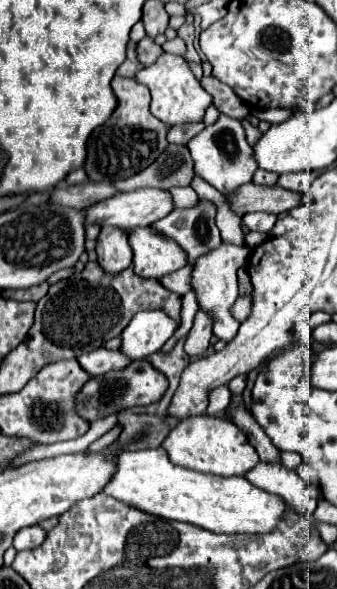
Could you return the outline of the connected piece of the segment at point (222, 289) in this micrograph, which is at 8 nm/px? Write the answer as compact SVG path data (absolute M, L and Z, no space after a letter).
M222 241L220 247L204 253L204 257L198 257L192 263L190 287L196 293L198 307L200 307L200 311L210 315L210 319L212 319L212 333L218 339L224 339L226 343L232 341L232 337L236 335L236 331L240 327L240 321L234 319L234 315L232 315L232 305L234 305L236 297L238 297L236 271L246 265L248 255L250 255L250 247L246 243L244 245L232 245L232 243Z

